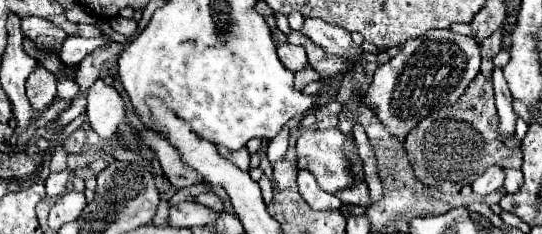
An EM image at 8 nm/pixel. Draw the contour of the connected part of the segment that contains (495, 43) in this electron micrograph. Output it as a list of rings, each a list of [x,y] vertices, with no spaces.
[[[499,28],[479,44],[481,58],[483,58],[481,70],[471,80],[463,96],[455,104],[425,116],[419,122],[419,126],[415,126],[407,134],[405,150],[415,170],[415,176],[423,184],[437,188],[441,192],[457,194],[465,184],[471,184],[489,166],[521,168],[523,160],[521,160],[521,146],[517,144],[517,138],[503,142],[503,138],[499,138],[497,134],[499,118],[497,118],[493,86],[491,86],[491,70],[493,70],[491,58],[501,50],[501,38],[503,38],[503,30]]]

